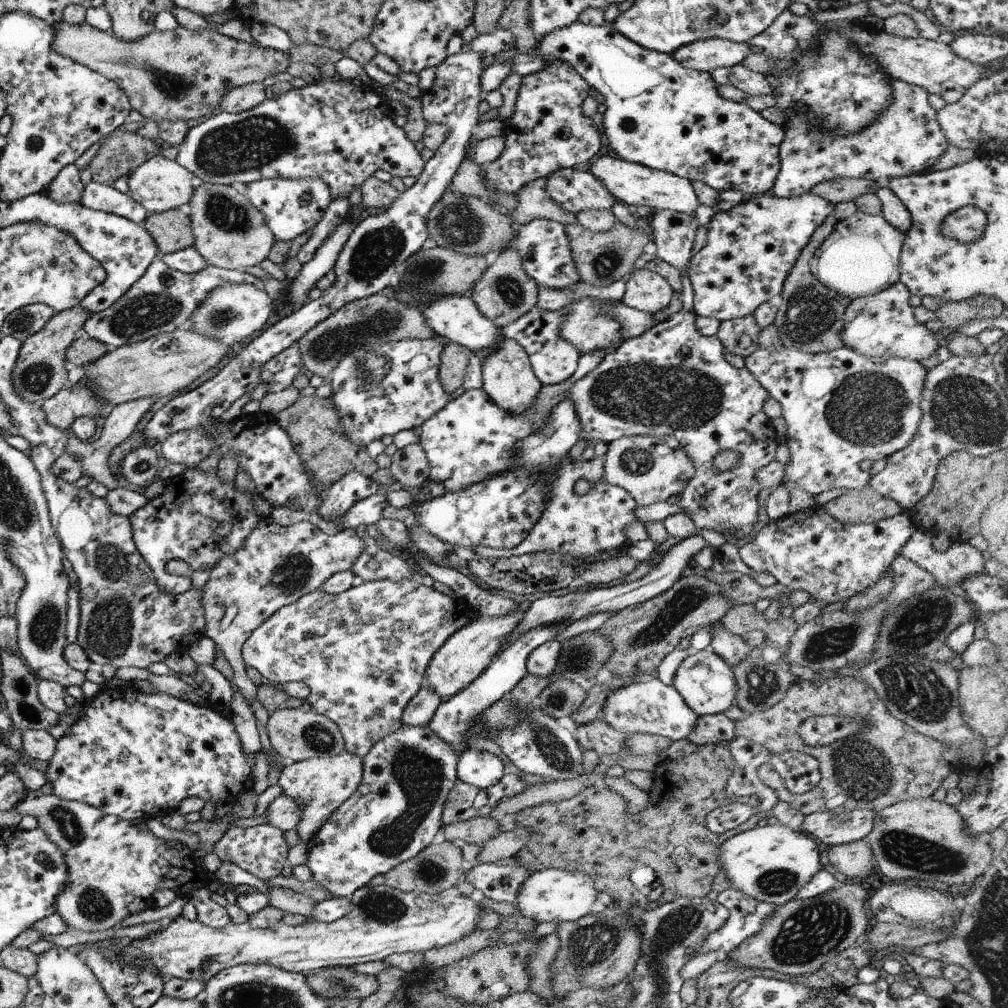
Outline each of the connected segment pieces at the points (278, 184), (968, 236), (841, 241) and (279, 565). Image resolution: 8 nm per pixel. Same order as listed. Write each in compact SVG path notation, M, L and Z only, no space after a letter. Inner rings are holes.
M275 177L250 183L244 195L251 205L261 212L264 222L275 240L291 241L312 227L322 218L332 202L328 189L318 179L283 179Z
M966 205L946 216L940 233L961 243L971 243L982 235L985 224L984 213L979 208Z
M855 211L848 218L836 222L831 233L808 261L809 271L823 287L852 300L877 294L893 287L895 282L899 281L899 254L903 238L904 233L894 230L894 227L887 224L881 214L867 215Z
M270 516L261 519L255 528L243 540L243 546L237 548L233 554L223 556L211 568L207 582L203 584L201 605L204 611L204 637L208 637L223 653L225 660L233 669L233 681L250 707L253 696L256 696L256 686L246 676L246 668L241 659L240 649L248 635L260 626L271 614L284 605L296 602L306 593L320 589L321 584L330 575L340 571L347 571L353 562L365 550L365 543L355 534L355 528L345 528L333 536L323 534L310 522L299 522L282 528L275 526Z

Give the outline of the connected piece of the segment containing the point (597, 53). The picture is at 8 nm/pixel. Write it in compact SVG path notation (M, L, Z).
M576 21L567 27L553 30L548 34L537 40L538 46L535 53L539 56L547 56L547 58L559 58L561 62L567 62L590 87L591 91L603 96L604 112L602 114L603 119L603 134L607 138L607 144L609 148L619 157L620 160L641 164L649 169L656 169L659 171L666 171L667 173L682 177L687 181L701 181L707 186L715 189L718 193L727 190L735 190L741 192L744 197L755 197L764 193L768 193L772 188L773 182L776 178L776 173L779 172L779 158L778 147L784 136L784 128L782 126L776 126L764 120L758 112L754 112L744 103L737 103L731 100L721 98L717 94L717 84L713 80L713 76L709 76L707 72L693 71L683 68L679 62L675 62L671 55L664 53L654 52L641 48L619 35L613 27L604 23L603 25L593 27L590 25L583 25Z

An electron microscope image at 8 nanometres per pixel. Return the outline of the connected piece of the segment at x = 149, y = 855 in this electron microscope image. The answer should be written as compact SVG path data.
M27 791L27 794L12 808L21 816L30 815L35 818L43 834L63 852L63 860L67 866L67 882L63 892L55 898L55 913L67 927L74 931L105 931L119 924L125 917L137 914L152 906L151 894L157 888L171 890L175 896L183 897L181 887L189 882L196 882L193 868L189 866L189 853L177 840L157 838L148 830L137 830L131 821L120 820L117 816L103 814L81 802L61 800L53 795Z

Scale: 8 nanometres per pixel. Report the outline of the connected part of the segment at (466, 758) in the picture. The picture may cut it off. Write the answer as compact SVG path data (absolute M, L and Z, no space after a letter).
M467 748L456 756L456 779L466 783L474 791L499 783L501 776L505 774L503 764L495 754Z

